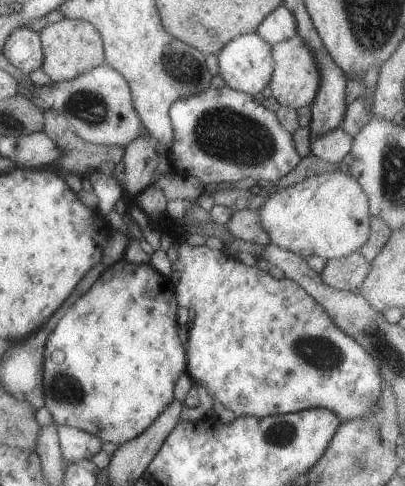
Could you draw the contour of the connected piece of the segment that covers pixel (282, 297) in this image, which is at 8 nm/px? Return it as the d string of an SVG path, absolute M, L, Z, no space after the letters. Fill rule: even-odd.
M187 242L177 244L177 259L182 267L175 297L178 306L194 313L188 325L188 339L184 342L186 372L195 384L208 389L211 399L216 399L235 417L268 417L324 408L343 422L376 411L376 399L385 383L376 361L352 337L336 327L324 308L300 285L286 278L274 279L266 270L246 266L226 251L212 250L205 244L194 247Z

